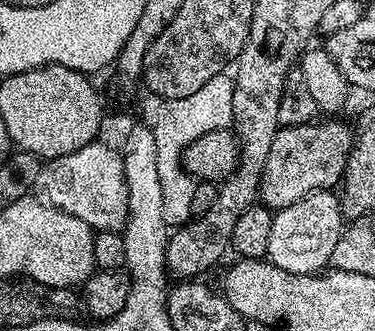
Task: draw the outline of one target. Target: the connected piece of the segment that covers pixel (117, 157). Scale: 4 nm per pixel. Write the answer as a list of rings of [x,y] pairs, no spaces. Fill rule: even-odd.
[[[103,140],[90,142],[85,148],[77,148],[77,152],[69,152],[69,156],[52,158],[40,165],[39,175],[35,181],[37,194],[50,206],[69,212],[79,220],[85,220],[92,230],[122,231],[127,224],[127,185],[125,184],[125,168],[123,155],[118,149],[106,146]]]

